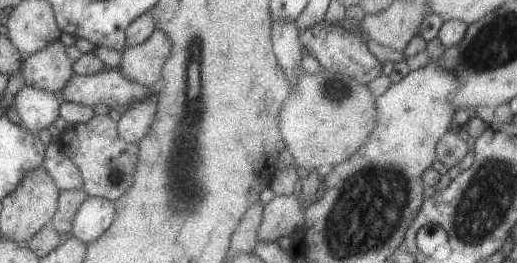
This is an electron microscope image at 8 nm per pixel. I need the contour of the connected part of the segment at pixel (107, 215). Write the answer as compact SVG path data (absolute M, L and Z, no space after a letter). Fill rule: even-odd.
M91 196L82 206L80 214L76 216L71 236L81 238L84 242L94 242L96 238L100 238L104 232L112 228L116 218L118 212L114 202Z

